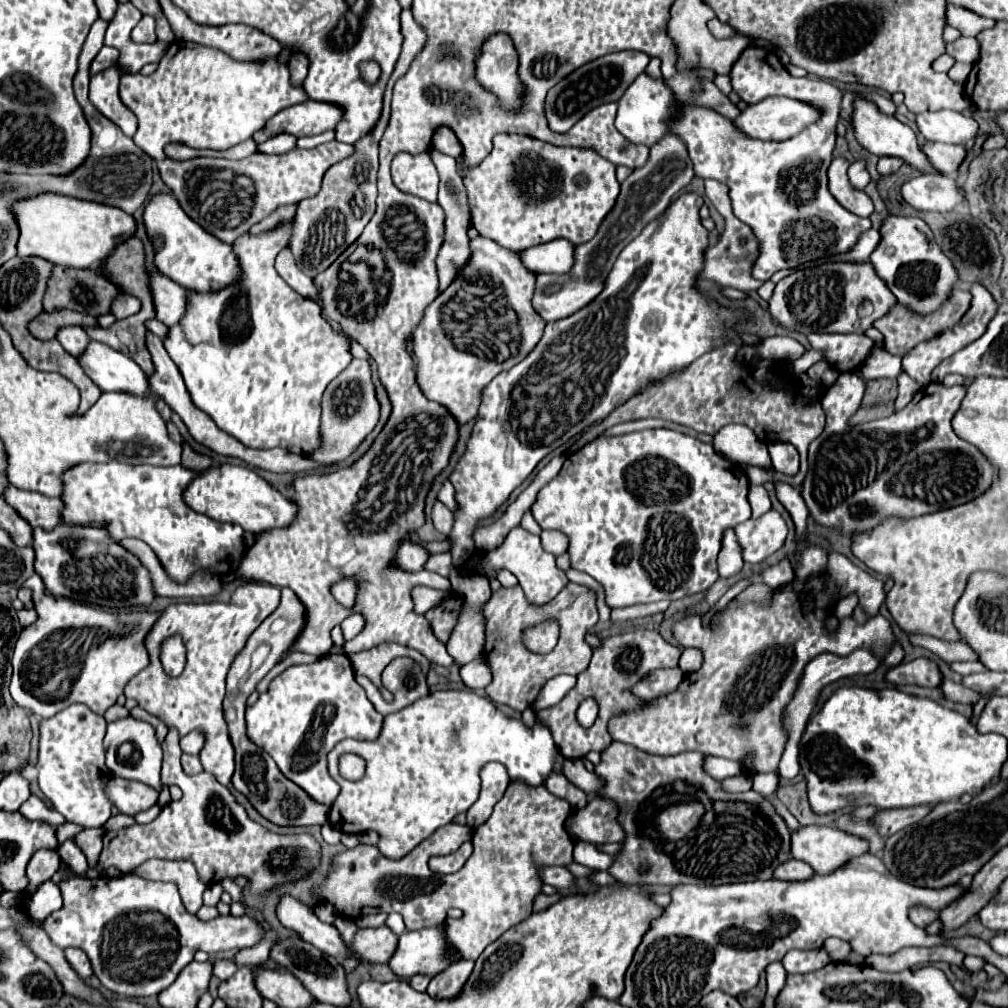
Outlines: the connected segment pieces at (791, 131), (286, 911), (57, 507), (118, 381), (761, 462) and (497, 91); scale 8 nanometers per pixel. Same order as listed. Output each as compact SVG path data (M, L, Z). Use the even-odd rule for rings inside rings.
M768 97L766 101L760 101L756 105L748 105L744 109L744 113L740 113L734 119L734 125L742 135L746 135L750 139L784 141L784 139L790 139L792 135L800 133L800 129L804 129L806 125L810 125L816 119L818 119L818 109L814 109L812 105L788 99L788 97Z
M282 895L278 905L276 905L276 915L280 919L280 923L286 927L286 929L292 929L300 935L300 939L304 939L306 943L318 947L320 951L324 953L330 953L332 957L338 957L338 933L334 933L334 927L328 925L328 923L322 923L316 915L314 915L314 909L304 905L300 899L296 897L290 897L290 895Z
M8 485L4 489L4 501L26 521L30 527L42 527L52 529L62 523L62 517L58 513L62 511L60 499L46 497L36 491L24 491L16 489L14 485Z
M90 341L78 357L78 363L102 391L126 391L134 395L148 393L146 373L130 357L104 343Z
M726 425L714 433L712 447L716 453L726 457L732 463L746 463L770 469L770 455L762 441L746 425Z
M504 33L492 35L482 47L482 55L476 59L476 77L510 109L518 109L522 97L522 83L516 71L518 55L510 37Z

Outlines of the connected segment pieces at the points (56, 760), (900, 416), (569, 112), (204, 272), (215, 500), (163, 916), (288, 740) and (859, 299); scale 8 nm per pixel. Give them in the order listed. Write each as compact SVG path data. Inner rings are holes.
M70 705L40 725L40 753L36 763L40 789L66 821L82 827L102 827L110 819L112 803L104 789L112 775L104 763L104 735L104 717L90 713L84 705Z
M842 373L822 399L822 407L826 411L826 429L808 449L810 469L802 483L802 497L810 515L818 523L836 525L840 531L854 533L862 531L866 525L878 525L890 515L918 517L924 513L964 505L992 487L998 477L998 469L974 445L960 439L950 425L954 413L960 407L960 401L964 399L964 385L944 387L942 383L930 383L922 387L922 391L918 391L914 399L892 417L848 427L848 420L859 409L865 390L862 377L854 373Z
M618 51L600 59L594 59L582 67L578 67L576 71L572 71L568 77L564 77L562 81L558 81L546 95L546 119L548 119L548 127L554 133L566 133L570 127L574 127L582 115L586 115L588 111L592 111L594 107L602 105L602 103L610 103L610 101L618 101L622 97L622 93L630 87L630 83L646 69L650 57L646 53L638 53L638 51Z
M156 193L144 207L142 213L144 227L148 233L148 239L154 243L156 237L162 239L162 247L154 255L154 265L160 267L160 271L174 279L176 283L182 283L186 289L198 289L198 291L218 291L234 281L238 281L238 261L232 253L232 247L226 243L220 243L210 233L206 233L196 221L186 217L184 209L170 193Z
M230 463L212 465L206 471L198 473L194 481L190 481L190 485L182 491L182 499L196 513L202 513L214 521L236 523L244 531L256 535L272 527L286 527L296 517L296 505L290 499L278 493L270 483L258 477L252 469L230 465Z
M70 875L59 884L64 907L44 919L44 931L54 945L78 947L92 963L94 975L112 993L124 997L158 995L170 987L178 973L194 959L196 951L226 953L254 947L264 937L258 919L242 915L200 921L186 913L174 883L146 881L136 875L80 879Z
M324 655L316 663L294 665L278 675L268 691L246 709L246 723L248 739L276 761L284 777L304 789L316 803L330 807L340 793L340 785L328 773L328 753L348 737L378 739L384 717L356 683L348 657Z
M818 263L808 265L802 269L796 269L792 275L784 277L776 283L776 289L770 297L770 315L782 323L788 329L800 331L800 333L860 333L872 323L890 311L890 307L896 303L896 297L890 293L886 283L874 273L874 267L870 263ZM870 303L872 311L868 315L860 313L860 305Z

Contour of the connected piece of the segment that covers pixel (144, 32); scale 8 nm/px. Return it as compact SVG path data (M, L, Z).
M144 15L140 23L132 29L132 41L136 43L154 43L156 41L156 19L150 15Z

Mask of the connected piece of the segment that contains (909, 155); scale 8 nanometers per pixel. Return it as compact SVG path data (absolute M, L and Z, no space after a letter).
M856 99L854 103L854 115L852 115L852 127L856 131L856 139L860 141L862 147L866 147L870 153L878 155L878 157L898 157L904 163L908 163L910 167L914 167L920 173L936 173L936 169L932 169L928 157L920 151L918 143L916 143L916 135L914 131L900 123L896 117L892 115L884 115L878 111L878 107L866 99Z

